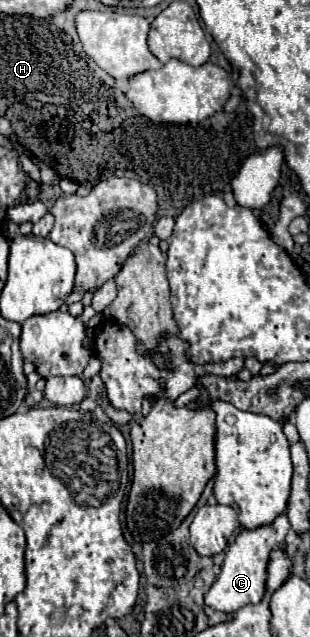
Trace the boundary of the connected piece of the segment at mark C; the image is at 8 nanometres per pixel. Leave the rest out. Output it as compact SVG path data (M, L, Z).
M286 514L278 516L272 526L262 526L256 530L242 530L238 534L238 538L234 540L234 544L228 546L226 556L224 556L224 564L222 564L222 572L218 574L218 578L210 586L210 590L204 594L204 602L210 608L214 608L218 612L226 612L226 614L234 614L248 604L258 604L264 596L266 564L268 564L270 550L274 546L286 544L284 538L286 538L288 530L290 530L290 522L288 522Z

